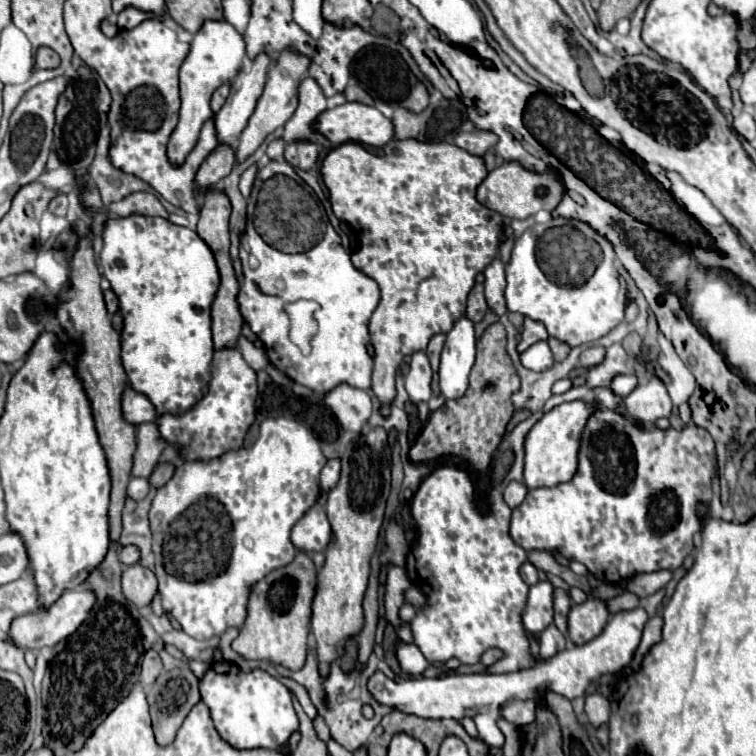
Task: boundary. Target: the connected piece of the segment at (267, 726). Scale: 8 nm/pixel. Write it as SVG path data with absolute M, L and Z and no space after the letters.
M215 661L203 675L199 689L221 739L235 749L279 749L299 729L291 691L263 669L241 673L239 667Z

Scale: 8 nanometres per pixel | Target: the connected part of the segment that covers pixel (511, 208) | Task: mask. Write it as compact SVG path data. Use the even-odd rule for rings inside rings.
M505 161L497 169L493 169L485 181L477 187L477 201L485 207L501 213L509 219L527 219L529 216L541 216L541 223L553 221L552 212L563 197L565 186L559 173L554 168L547 167L545 171L529 171L521 163ZM544 187L548 190L545 197L537 197L537 189Z

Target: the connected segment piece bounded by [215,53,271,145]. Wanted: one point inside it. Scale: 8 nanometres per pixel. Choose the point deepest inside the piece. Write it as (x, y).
(246, 87)

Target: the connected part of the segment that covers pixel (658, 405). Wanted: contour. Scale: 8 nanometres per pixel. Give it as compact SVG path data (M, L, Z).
M653 377L647 385L637 385L623 403L627 413L645 425L653 425L659 417L671 415L671 399L659 377Z

